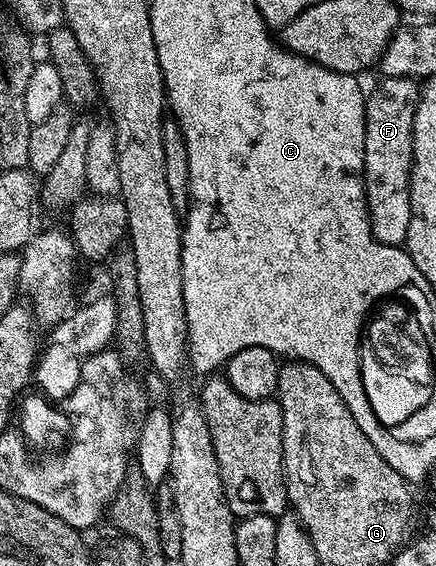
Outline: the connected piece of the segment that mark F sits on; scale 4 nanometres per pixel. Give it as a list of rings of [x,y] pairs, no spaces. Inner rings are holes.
[[[384,76],[381,80],[379,86],[376,87],[375,90],[372,91],[371,94],[366,94],[365,100],[367,106],[365,107],[365,159],[363,160],[363,186],[365,187],[365,191],[367,192],[367,210],[369,211],[369,215],[371,216],[371,234],[373,234],[376,239],[378,239],[381,243],[385,243],[386,245],[398,245],[402,246],[407,239],[407,232],[409,231],[409,219],[411,218],[411,156],[413,155],[413,115],[415,114],[415,105],[419,101],[419,91],[420,86],[416,84],[414,80],[410,77],[386,77]]]

